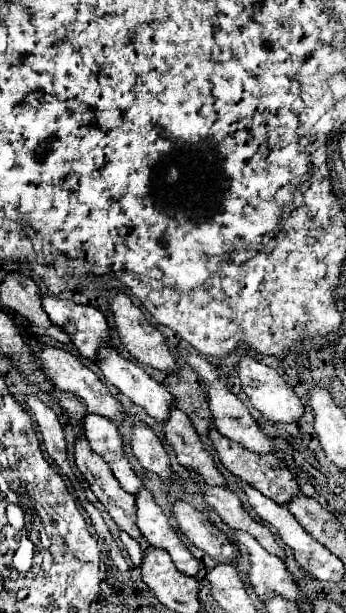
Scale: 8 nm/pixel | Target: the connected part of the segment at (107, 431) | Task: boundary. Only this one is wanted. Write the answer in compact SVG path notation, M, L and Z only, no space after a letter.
M88 415L86 423L84 423L84 431L86 431L86 439L90 443L90 449L94 453L98 453L100 457L104 457L104 461L110 465L114 477L118 479L118 483L126 491L136 495L144 485L132 471L132 465L124 453L124 437L118 431L118 427L106 417Z

